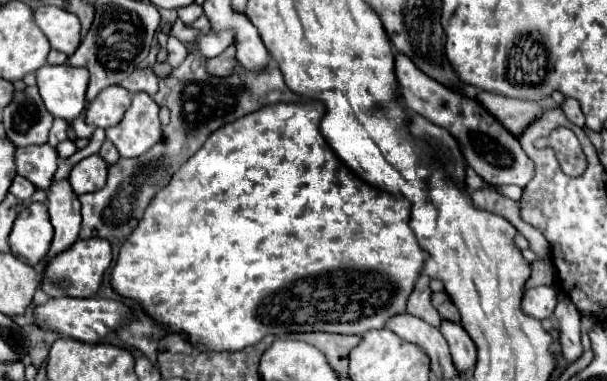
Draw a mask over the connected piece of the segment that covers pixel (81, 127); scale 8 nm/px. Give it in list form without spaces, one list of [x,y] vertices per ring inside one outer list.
[[[79,115],[75,121],[73,121],[73,127],[75,127],[75,133],[77,133],[77,137],[91,137],[91,133],[93,133],[93,125],[87,125],[85,121],[83,121],[83,117],[85,115]]]

